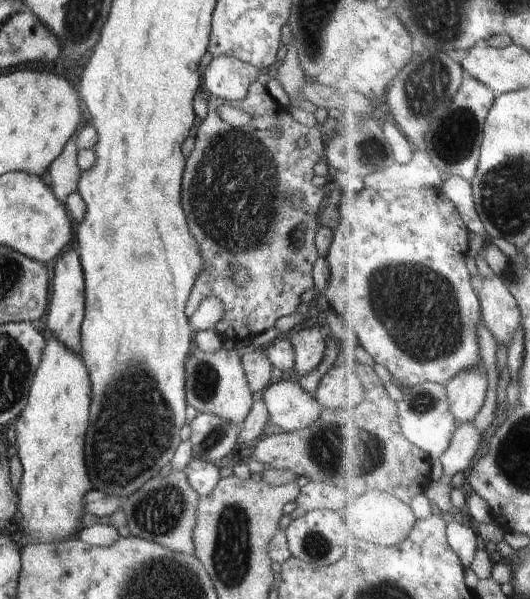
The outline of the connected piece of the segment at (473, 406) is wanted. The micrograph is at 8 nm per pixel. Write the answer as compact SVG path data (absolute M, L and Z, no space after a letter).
M482 363L478 369L470 369L470 373L460 373L447 385L450 411L459 424L476 421L487 403L488 381L488 369Z

